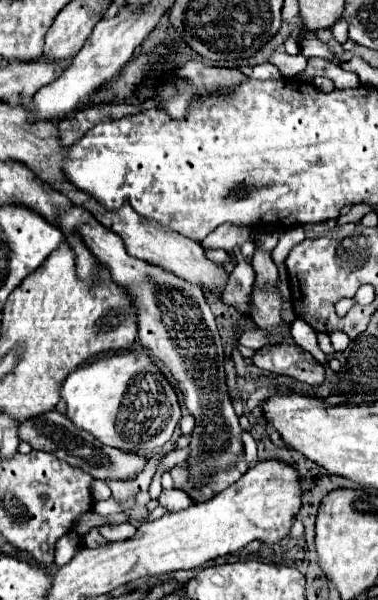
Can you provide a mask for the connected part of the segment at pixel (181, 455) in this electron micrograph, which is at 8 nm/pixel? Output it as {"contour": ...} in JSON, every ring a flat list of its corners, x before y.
{"contour":[[187,447,187,449,175,449,175,451,171,451,171,453,159,463,159,467,167,467,167,471,169,471,171,467,183,463,185,457,189,457,189,447]]}

